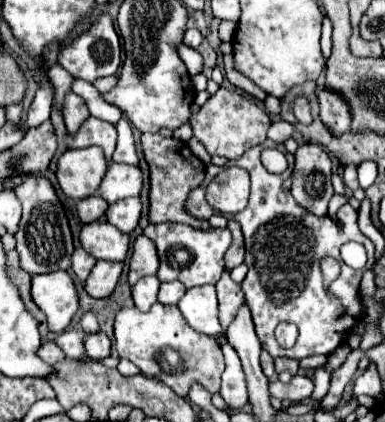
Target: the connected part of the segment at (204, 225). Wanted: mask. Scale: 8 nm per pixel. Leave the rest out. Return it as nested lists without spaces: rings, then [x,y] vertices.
[[[144,133],[142,151],[144,151],[144,159],[150,167],[150,211],[148,211],[150,223],[176,221],[176,223],[190,225],[194,229],[208,231],[210,229],[208,221],[198,221],[198,219],[186,215],[186,211],[184,211],[186,195],[190,193],[190,189],[198,187],[204,181],[204,163],[188,149],[188,145],[184,141],[174,139],[174,137],[166,139],[160,133],[156,133],[156,135]]]

